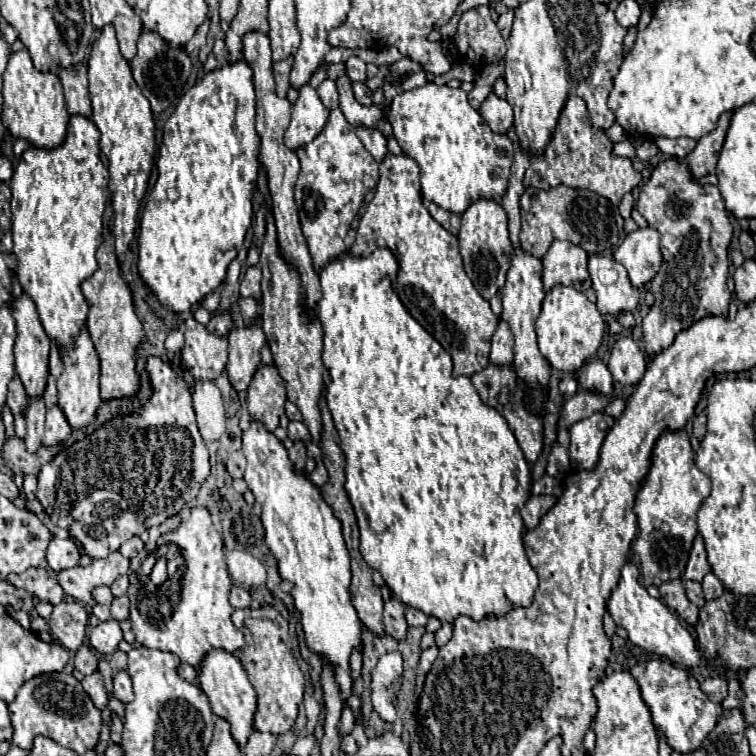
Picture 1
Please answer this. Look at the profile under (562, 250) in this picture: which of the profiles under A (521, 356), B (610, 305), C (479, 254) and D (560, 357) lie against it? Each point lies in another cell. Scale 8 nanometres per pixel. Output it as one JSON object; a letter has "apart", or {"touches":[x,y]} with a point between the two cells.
{"A":{"touches":[541,276]},"B":{"touches":[588,271]},"C":"apart","D":{"touches":[568,286]}}

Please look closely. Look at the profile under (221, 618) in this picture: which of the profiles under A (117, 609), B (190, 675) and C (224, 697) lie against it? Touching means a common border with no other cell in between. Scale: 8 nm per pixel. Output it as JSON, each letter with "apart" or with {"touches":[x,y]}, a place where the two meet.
{"A":{"touches":[129,605]},"B":{"touches":[190,665]},"C":{"touches":[216,648]}}

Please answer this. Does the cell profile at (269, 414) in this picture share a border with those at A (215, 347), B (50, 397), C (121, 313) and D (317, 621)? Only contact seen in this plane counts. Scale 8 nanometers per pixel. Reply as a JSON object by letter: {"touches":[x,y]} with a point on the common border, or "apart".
{"A":"apart","B":"apart","C":"apart","D":{"touches":[263,425]}}

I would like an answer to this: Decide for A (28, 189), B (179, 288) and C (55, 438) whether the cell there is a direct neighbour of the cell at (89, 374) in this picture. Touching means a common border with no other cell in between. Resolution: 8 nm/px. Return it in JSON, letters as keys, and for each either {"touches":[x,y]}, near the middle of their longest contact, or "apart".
{"A":{"touches":[74,341]},"B":"apart","C":{"touches":[64,416]}}

